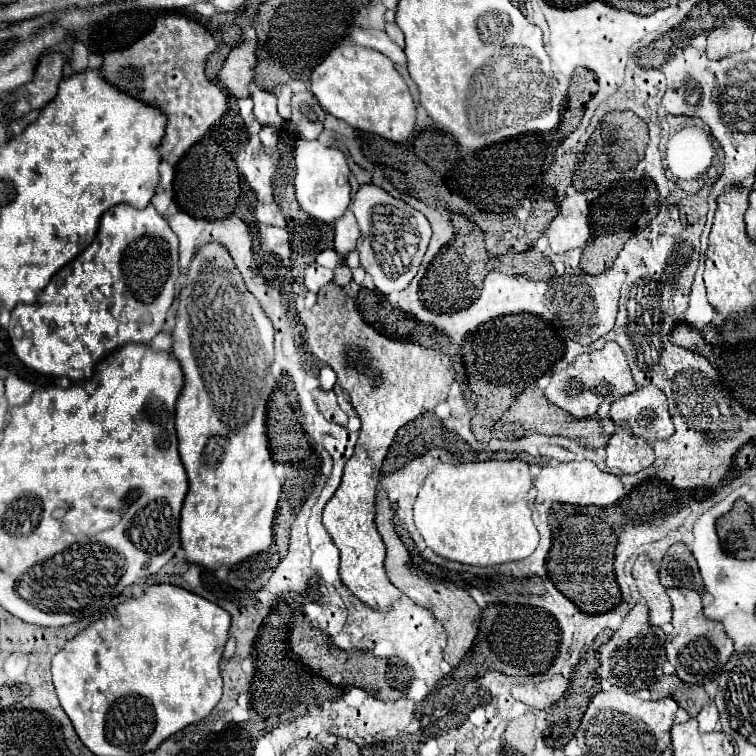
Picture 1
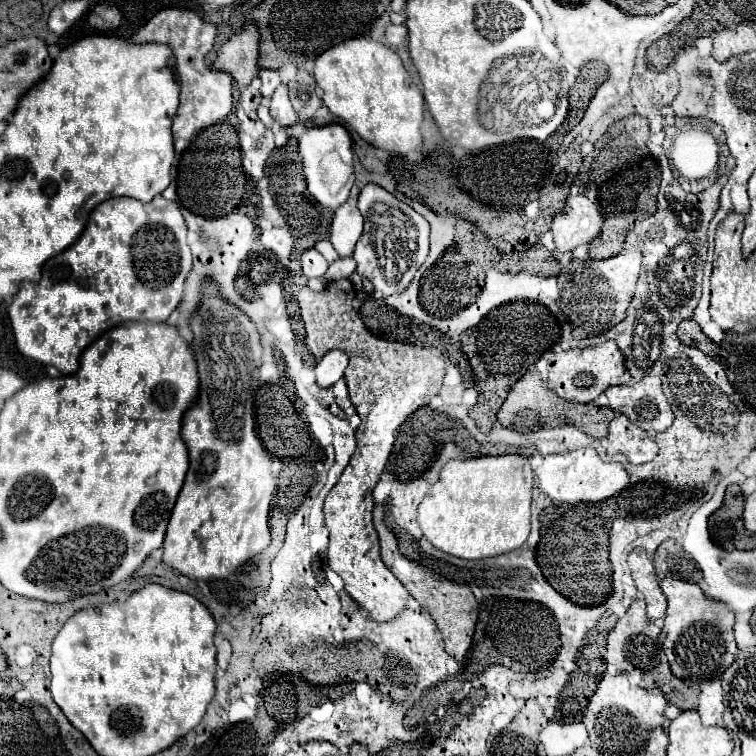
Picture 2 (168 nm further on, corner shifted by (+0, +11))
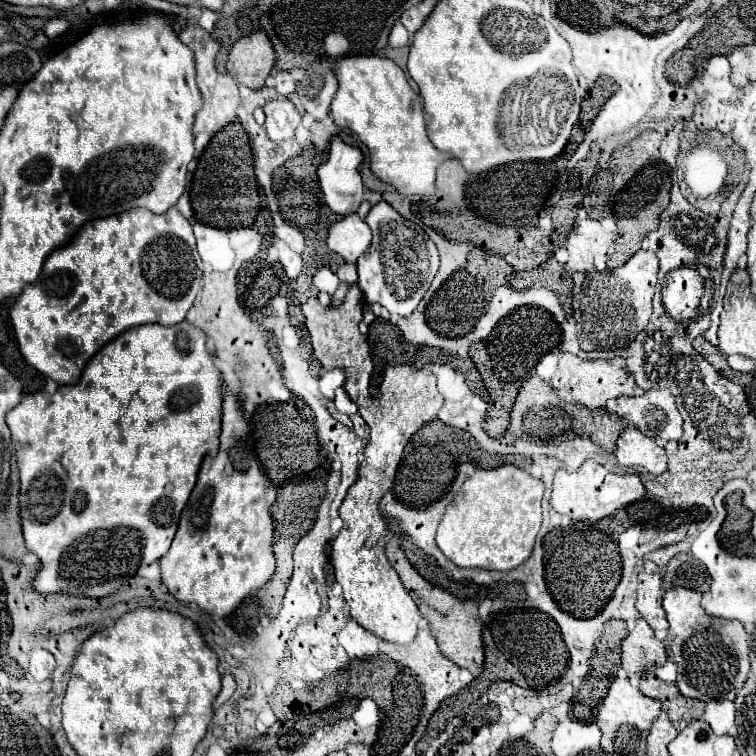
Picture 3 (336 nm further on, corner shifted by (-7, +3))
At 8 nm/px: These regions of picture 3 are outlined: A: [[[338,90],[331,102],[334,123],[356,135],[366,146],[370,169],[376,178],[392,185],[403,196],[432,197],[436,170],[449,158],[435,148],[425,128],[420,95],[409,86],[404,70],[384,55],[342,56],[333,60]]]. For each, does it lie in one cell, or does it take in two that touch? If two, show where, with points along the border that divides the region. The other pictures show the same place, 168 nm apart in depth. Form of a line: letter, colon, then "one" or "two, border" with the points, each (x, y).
A: one

